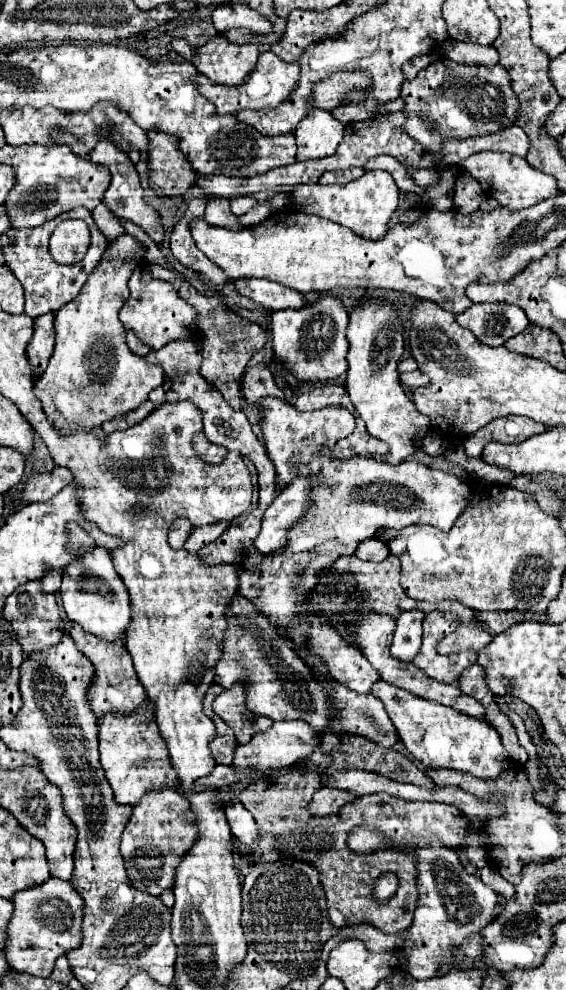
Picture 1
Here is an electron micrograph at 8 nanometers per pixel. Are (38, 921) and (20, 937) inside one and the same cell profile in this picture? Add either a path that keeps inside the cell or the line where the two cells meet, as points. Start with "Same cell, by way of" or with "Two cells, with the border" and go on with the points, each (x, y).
Same cell, by way of (27, 926)

